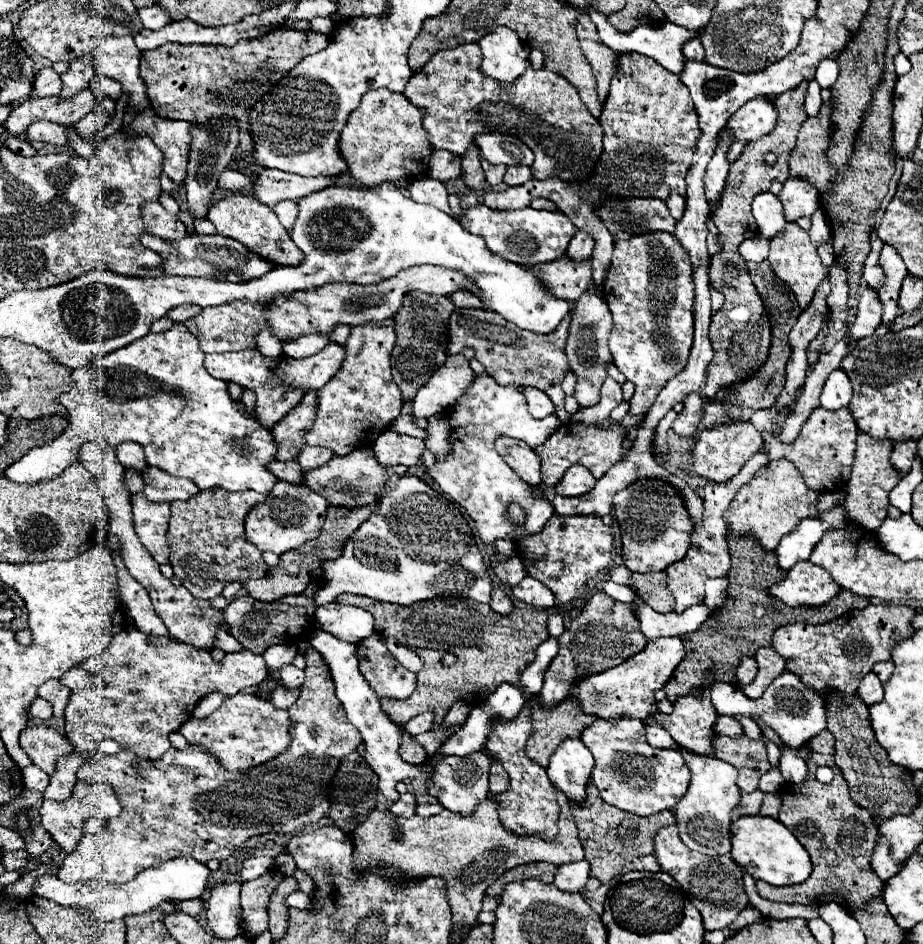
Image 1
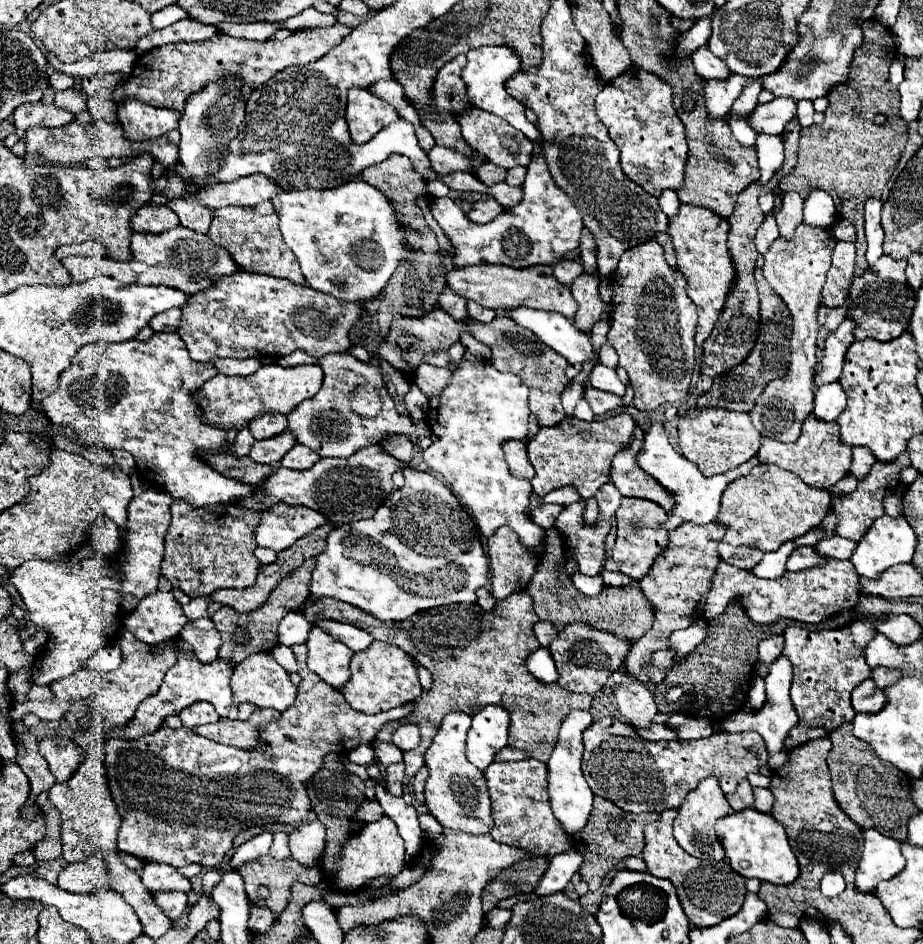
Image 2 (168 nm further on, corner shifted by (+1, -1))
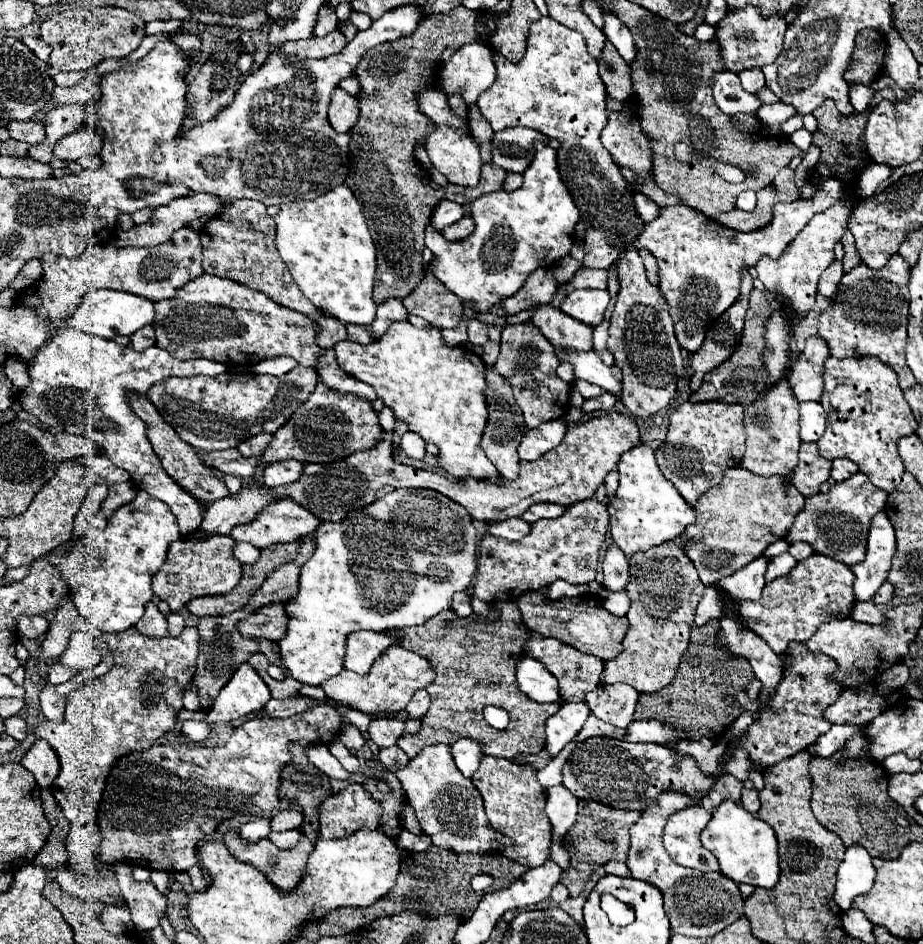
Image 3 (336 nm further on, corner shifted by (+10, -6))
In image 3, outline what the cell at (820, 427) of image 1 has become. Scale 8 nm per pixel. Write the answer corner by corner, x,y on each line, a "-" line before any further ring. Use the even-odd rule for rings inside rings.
802,444
792,484
802,496
814,496
818,494
820,484
830,478
830,466
832,462
820,456
816,444

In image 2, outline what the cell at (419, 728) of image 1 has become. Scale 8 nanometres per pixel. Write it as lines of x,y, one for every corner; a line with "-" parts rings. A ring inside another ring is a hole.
399,725
399,729
393,733
393,743
401,749
401,751
409,751
415,749
419,745
419,727
417,725

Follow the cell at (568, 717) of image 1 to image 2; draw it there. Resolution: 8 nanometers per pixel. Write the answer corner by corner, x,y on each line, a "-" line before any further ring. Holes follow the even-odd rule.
525,591
511,593
509,597
497,601
495,613
483,611
477,603
451,603
445,607
419,611
405,621
381,621
371,613
351,607
349,603
343,603
339,599
321,599
315,605
311,603
301,609
311,623
313,617
323,617
359,625
361,629
371,633
373,639
401,647
431,671
433,685
411,703
413,711
403,719
385,723
375,735
375,739
379,741
391,741
395,727
403,723
417,723
421,727
419,747
403,753
403,761
407,767
403,785
409,785
415,773
423,767
425,751
439,731
443,717
451,711
475,715
487,703
503,705
511,713
509,747
521,749
529,753
529,757
547,763
563,719
571,713
571,709
591,709
591,695
567,691
557,683
541,683
527,671
527,655
541,645
533,633
533,625
539,621
539,617
533,609
533,599

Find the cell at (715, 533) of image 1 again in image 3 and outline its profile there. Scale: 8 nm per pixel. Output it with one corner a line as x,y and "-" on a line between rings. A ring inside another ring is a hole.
682,538
650,548
646,554
630,556
630,582
626,592
632,606
626,614
630,626
624,652
606,662
602,678
608,684
624,682
638,692
656,692
674,680
676,668
688,648
696,606
704,594
694,564
682,554

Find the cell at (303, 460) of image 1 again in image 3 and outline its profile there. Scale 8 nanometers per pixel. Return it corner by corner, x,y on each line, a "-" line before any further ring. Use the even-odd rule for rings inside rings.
276,462
276,464
270,464
270,466
266,466
262,480
268,488
292,484
294,480
298,480
302,476
304,466
300,466
300,464
302,462

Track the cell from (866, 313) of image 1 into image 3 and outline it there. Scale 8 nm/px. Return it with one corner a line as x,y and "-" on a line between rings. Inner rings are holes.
812,336
806,342
806,348
790,364
788,384
798,402
818,400
822,396
822,366
830,356
826,342

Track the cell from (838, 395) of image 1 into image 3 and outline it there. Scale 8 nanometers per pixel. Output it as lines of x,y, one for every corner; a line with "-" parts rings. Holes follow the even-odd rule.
800,402
800,440
802,442
818,442
826,428
826,416
820,402

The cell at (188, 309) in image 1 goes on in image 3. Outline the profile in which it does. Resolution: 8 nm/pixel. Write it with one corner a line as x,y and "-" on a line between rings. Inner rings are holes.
144,326
142,330
138,330
132,338
130,338
130,346
134,350
146,350
154,344
154,326

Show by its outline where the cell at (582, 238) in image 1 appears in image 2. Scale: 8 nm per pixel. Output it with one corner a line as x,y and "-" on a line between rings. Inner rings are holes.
575,257
575,259
563,259
563,261
555,263
552,268
555,277
557,277
561,283
571,285
571,283
583,273
583,261
581,261
581,257

